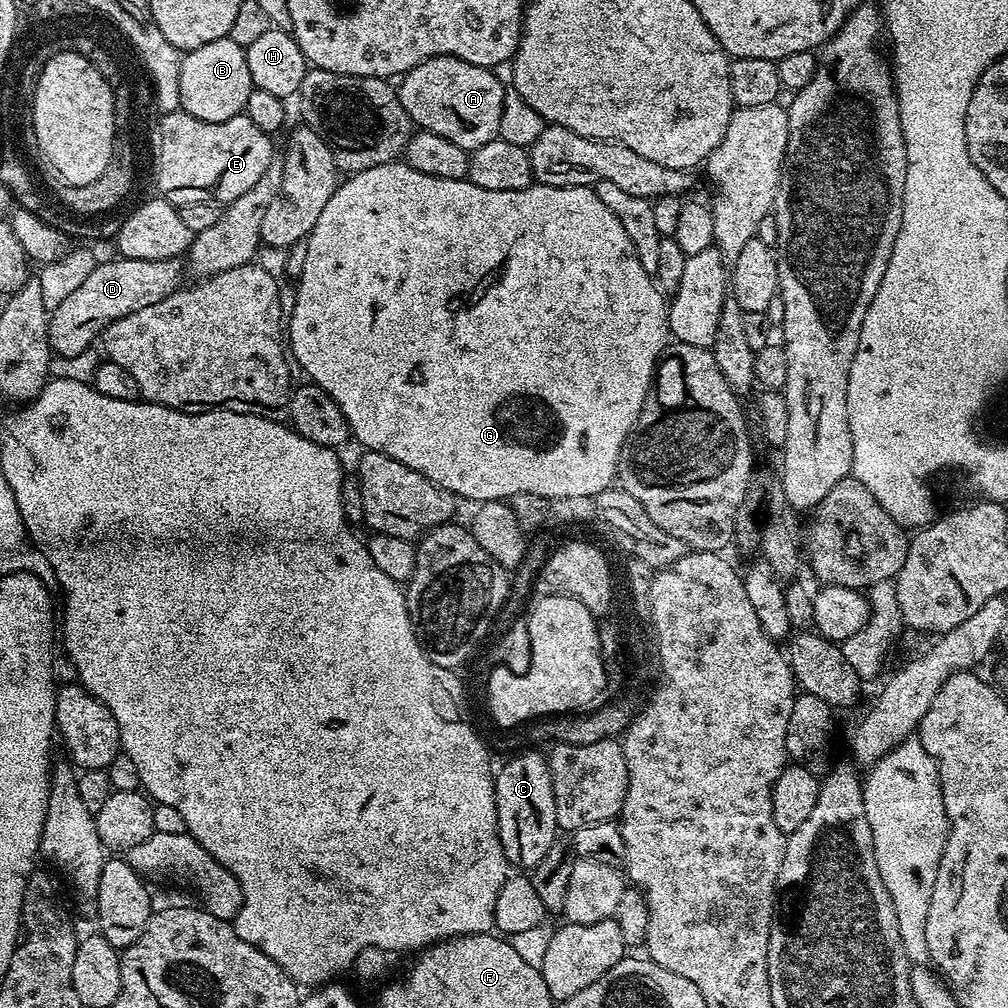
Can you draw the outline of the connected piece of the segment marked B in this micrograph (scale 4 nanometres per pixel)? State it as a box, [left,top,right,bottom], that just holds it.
[178,38,253,122]

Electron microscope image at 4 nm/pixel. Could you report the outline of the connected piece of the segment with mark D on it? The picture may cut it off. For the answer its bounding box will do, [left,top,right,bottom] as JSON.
[48,258,186,356]

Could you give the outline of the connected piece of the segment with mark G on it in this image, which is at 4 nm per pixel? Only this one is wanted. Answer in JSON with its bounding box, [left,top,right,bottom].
[286,162,670,502]

